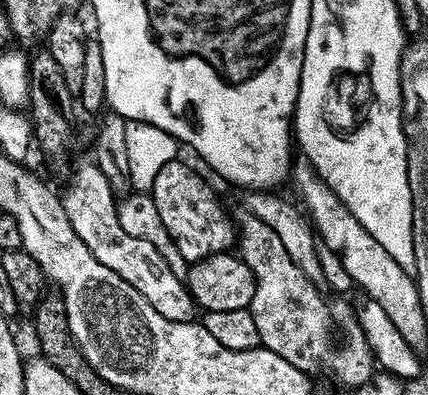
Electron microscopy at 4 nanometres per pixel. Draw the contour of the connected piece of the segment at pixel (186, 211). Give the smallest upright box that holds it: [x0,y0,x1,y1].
[150,158,238,262]

